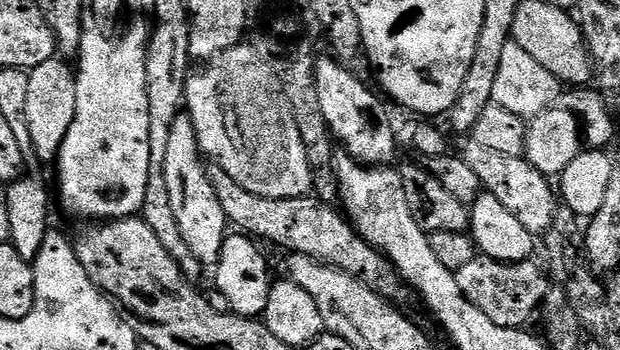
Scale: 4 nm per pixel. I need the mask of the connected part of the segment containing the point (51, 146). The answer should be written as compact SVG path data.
M54 57L29 71L25 120L28 123L32 152L43 161L56 160L61 151L71 121L75 117L76 88L76 74L66 60Z

